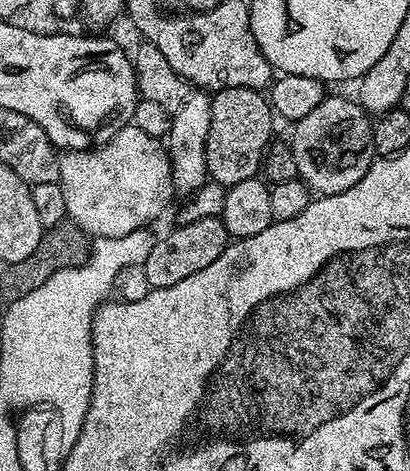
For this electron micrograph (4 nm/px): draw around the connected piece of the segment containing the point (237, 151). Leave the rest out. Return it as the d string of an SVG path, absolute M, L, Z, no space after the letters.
M249 87L220 89L211 97L211 105L209 135L204 144L207 176L230 187L241 183L241 179L256 176L264 168L267 150L273 141L273 110L270 100L260 90Z

